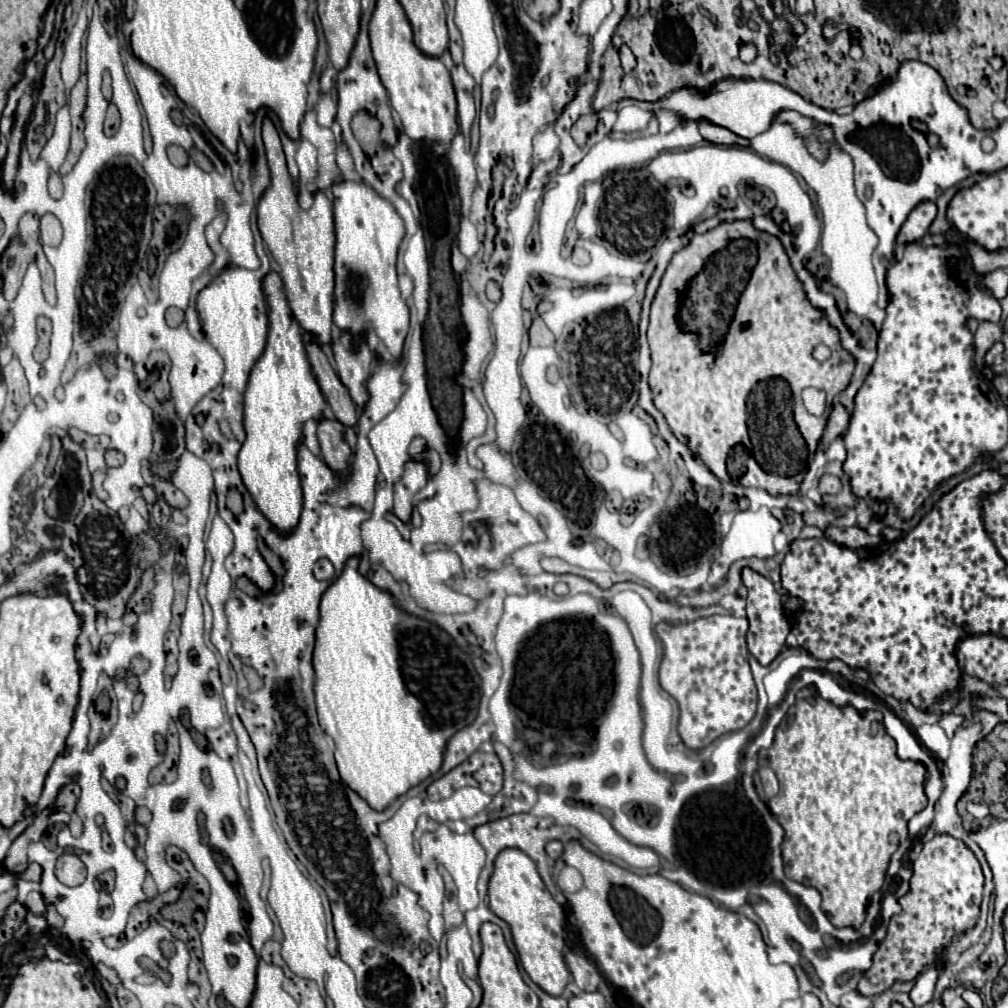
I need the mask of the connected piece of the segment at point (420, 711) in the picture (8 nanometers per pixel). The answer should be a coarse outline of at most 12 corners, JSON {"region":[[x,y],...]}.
{"region":[[350,559],[322,595],[320,727],[372,809],[442,767],[482,679]]}

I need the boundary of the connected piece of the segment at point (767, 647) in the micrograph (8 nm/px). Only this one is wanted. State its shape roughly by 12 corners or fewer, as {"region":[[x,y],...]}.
{"region":[[744,569],[748,651],[770,665],[794,617],[770,579]]}

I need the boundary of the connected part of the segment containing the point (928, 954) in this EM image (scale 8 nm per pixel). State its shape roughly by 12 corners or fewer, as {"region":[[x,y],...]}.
{"region":[[950,835],[912,863],[862,995],[912,981],[978,919],[984,875]]}

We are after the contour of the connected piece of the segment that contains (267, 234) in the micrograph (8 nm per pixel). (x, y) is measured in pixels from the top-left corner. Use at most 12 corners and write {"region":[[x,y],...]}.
{"region":[[270,119],[258,229],[294,319],[332,343],[332,203],[302,211]]}

